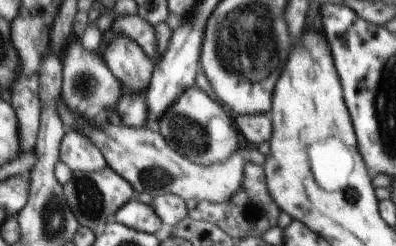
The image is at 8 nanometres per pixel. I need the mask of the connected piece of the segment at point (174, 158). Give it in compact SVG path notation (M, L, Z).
M59 96L57 102L57 114L59 114L59 118L67 129L73 129L83 136L88 136L89 140L92 140L93 144L96 144L96 147L104 153L105 160L108 160L108 167L125 178L139 194L147 192L149 196L153 197L176 194L186 201L196 200L197 202L219 204L229 202L237 194L237 190L241 188L243 166L247 162L251 162L251 164L263 167L263 162L266 161L266 158L263 158L263 154L257 148L243 148L240 145L223 162L213 162L213 164L207 164L207 166L197 164L197 162L191 162L189 158L181 156L181 153L171 148L164 136L161 136L161 133L154 128L147 126L129 128L127 125L111 123L105 124L101 128L91 126L89 122L85 122L85 118L71 112L61 96Z

